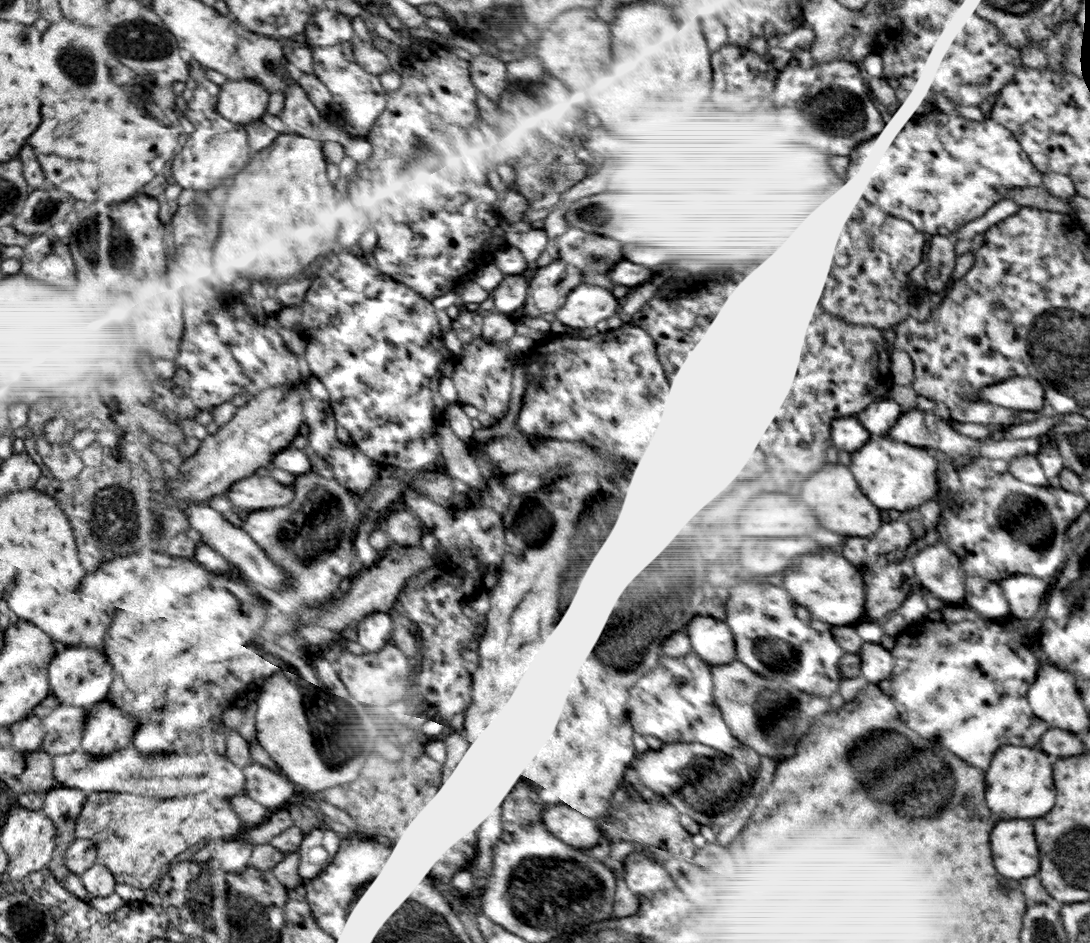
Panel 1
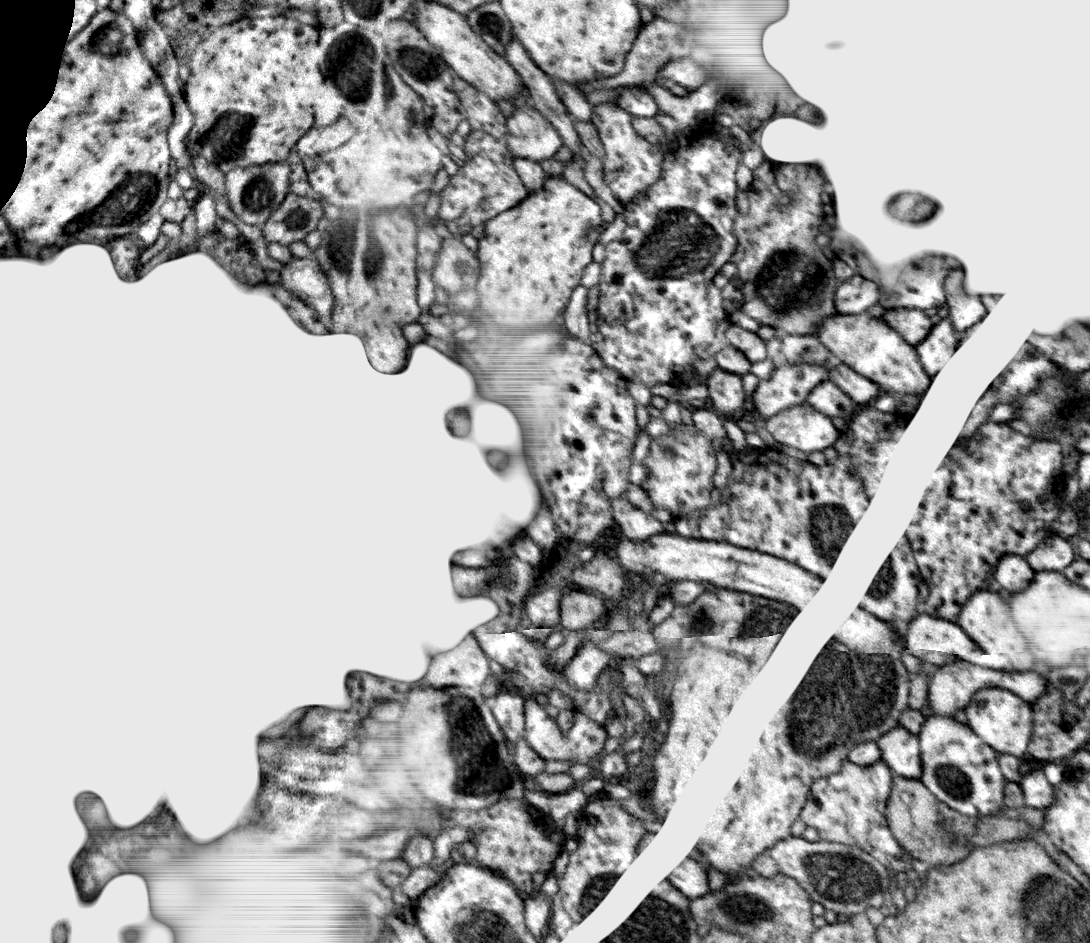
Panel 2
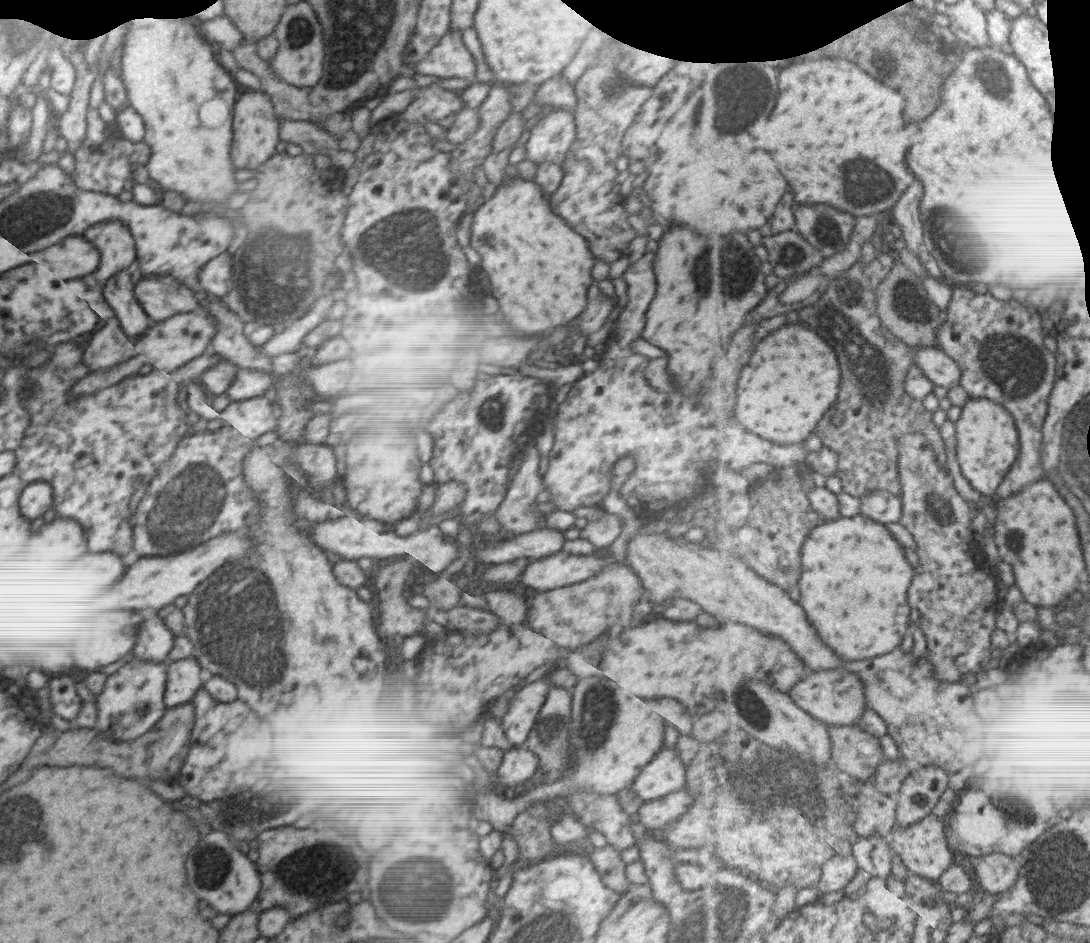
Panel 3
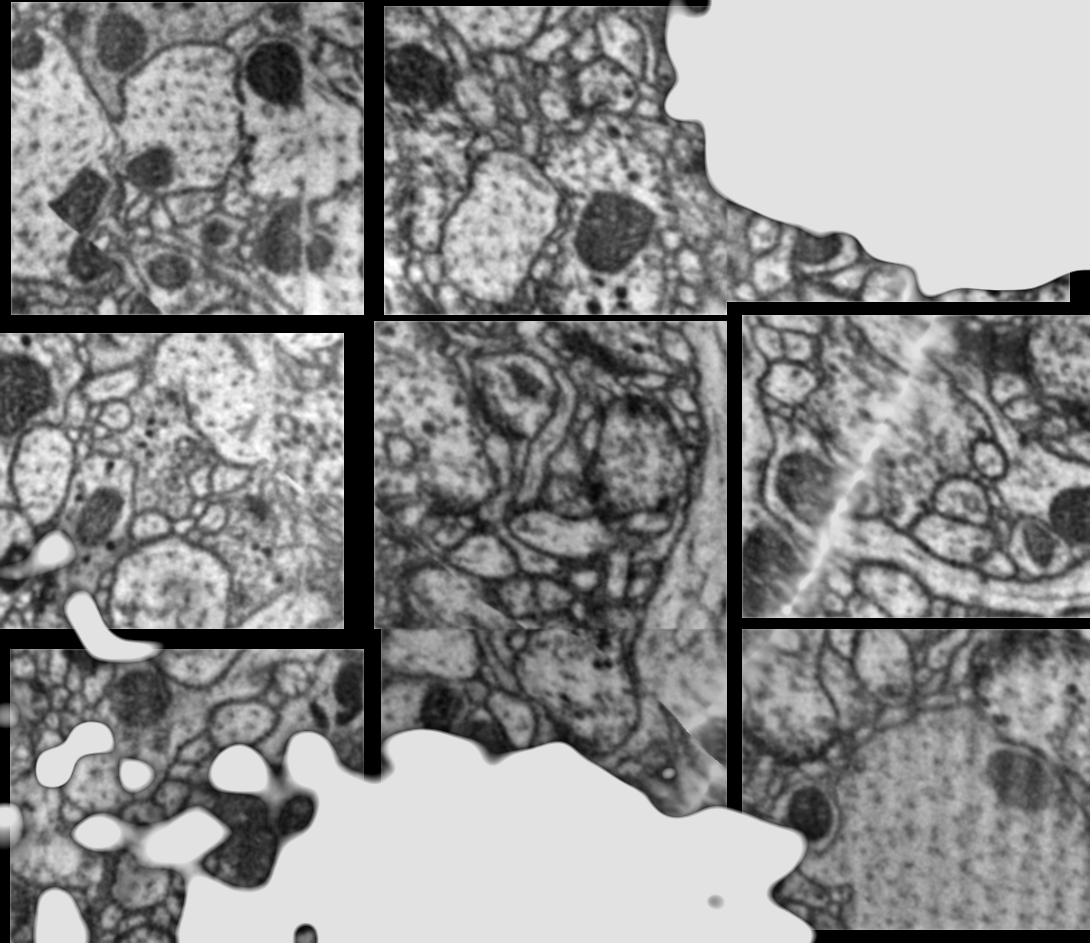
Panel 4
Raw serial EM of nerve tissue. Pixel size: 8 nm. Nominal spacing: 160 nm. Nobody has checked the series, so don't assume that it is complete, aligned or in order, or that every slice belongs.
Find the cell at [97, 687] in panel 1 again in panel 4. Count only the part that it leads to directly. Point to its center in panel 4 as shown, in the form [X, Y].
[237, 725]

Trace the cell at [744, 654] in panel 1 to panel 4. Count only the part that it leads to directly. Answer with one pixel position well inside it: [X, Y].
[884, 658]

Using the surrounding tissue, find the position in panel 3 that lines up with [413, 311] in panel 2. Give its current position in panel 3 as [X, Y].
[657, 338]

